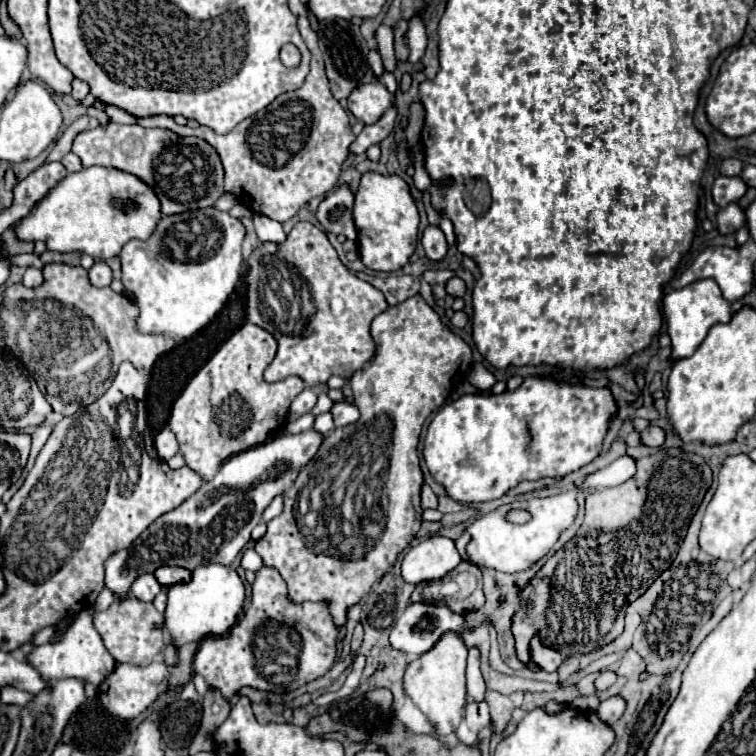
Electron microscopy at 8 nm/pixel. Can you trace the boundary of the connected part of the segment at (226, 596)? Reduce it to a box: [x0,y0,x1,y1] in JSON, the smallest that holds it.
[161,563,245,649]

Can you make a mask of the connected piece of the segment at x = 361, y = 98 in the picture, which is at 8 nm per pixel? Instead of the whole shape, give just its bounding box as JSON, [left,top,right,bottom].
[349,81,391,125]

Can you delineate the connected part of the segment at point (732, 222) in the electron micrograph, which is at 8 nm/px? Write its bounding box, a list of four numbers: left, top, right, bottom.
[717,203,745,235]

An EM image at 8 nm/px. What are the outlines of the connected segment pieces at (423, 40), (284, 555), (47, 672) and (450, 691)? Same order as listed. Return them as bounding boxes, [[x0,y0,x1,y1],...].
[[407,19,427,63],[255,295,471,625],[21,609,115,685],[405,631,467,737]]

